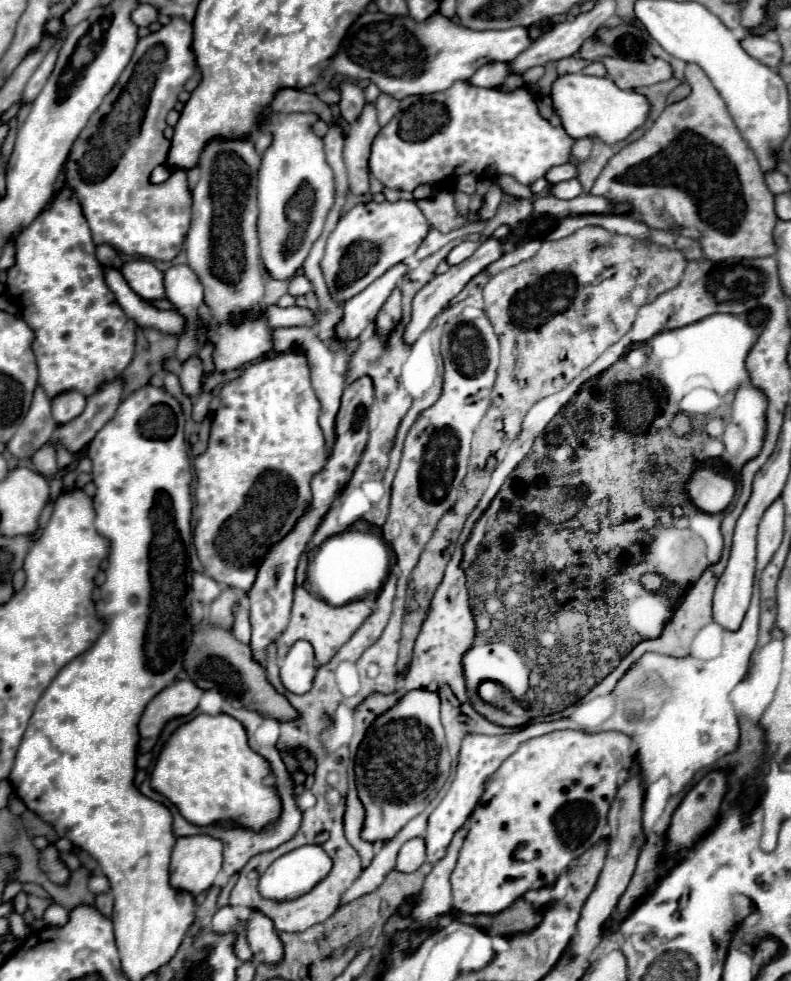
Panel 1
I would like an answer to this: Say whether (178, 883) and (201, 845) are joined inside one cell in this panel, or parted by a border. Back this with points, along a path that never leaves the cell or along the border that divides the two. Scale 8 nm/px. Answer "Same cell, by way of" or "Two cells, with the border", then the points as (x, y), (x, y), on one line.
Same cell, by way of (198, 845)

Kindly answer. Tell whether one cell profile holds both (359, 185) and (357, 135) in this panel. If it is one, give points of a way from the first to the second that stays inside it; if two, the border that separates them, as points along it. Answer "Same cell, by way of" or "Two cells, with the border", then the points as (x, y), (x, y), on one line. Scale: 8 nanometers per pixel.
Same cell, by way of (356, 182)

